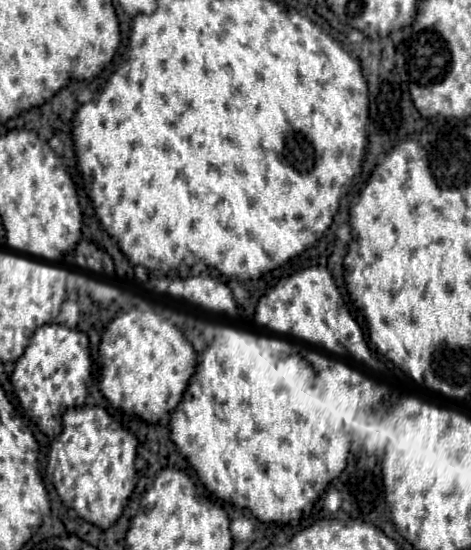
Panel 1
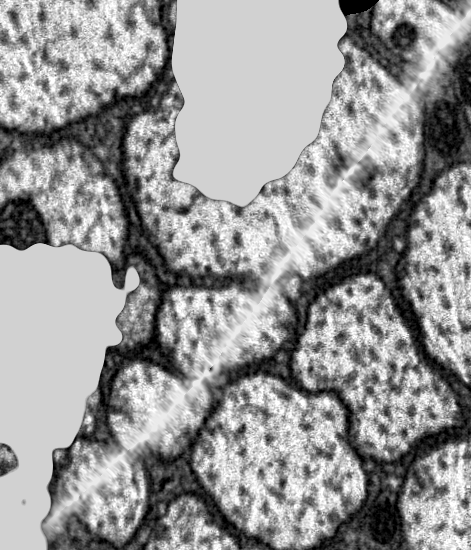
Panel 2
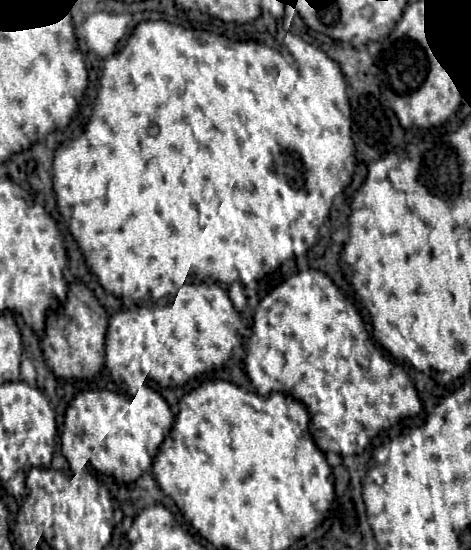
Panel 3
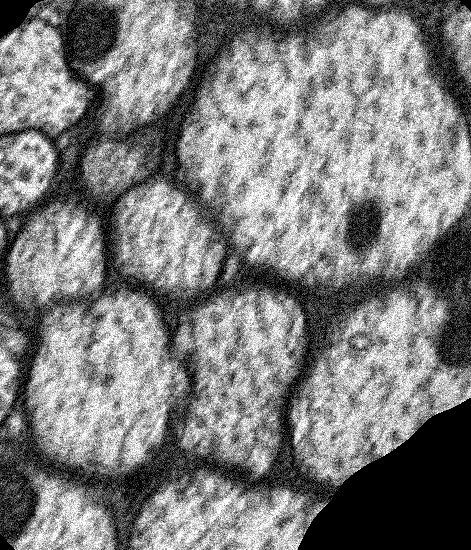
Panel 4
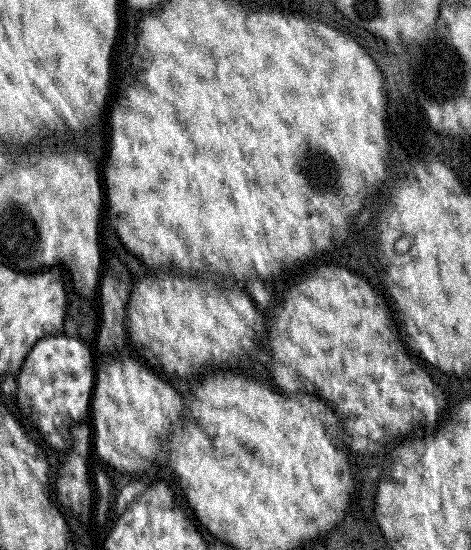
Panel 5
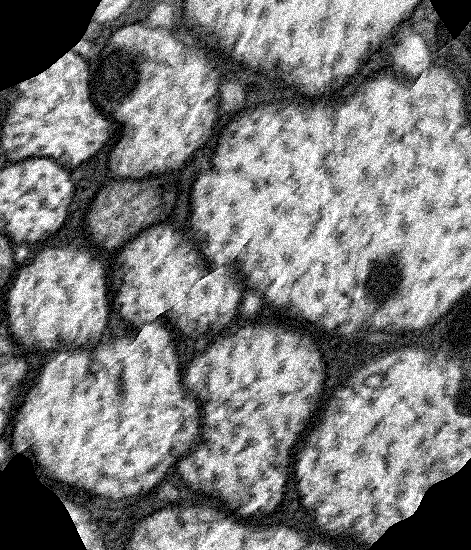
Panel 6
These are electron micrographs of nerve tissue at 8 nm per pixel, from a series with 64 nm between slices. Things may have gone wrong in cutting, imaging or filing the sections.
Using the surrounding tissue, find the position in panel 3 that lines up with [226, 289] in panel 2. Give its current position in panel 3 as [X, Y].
[165, 303]

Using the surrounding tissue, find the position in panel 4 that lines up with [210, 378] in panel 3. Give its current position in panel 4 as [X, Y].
[153, 290]

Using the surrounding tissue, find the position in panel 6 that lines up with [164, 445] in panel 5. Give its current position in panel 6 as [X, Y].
[56, 341]

